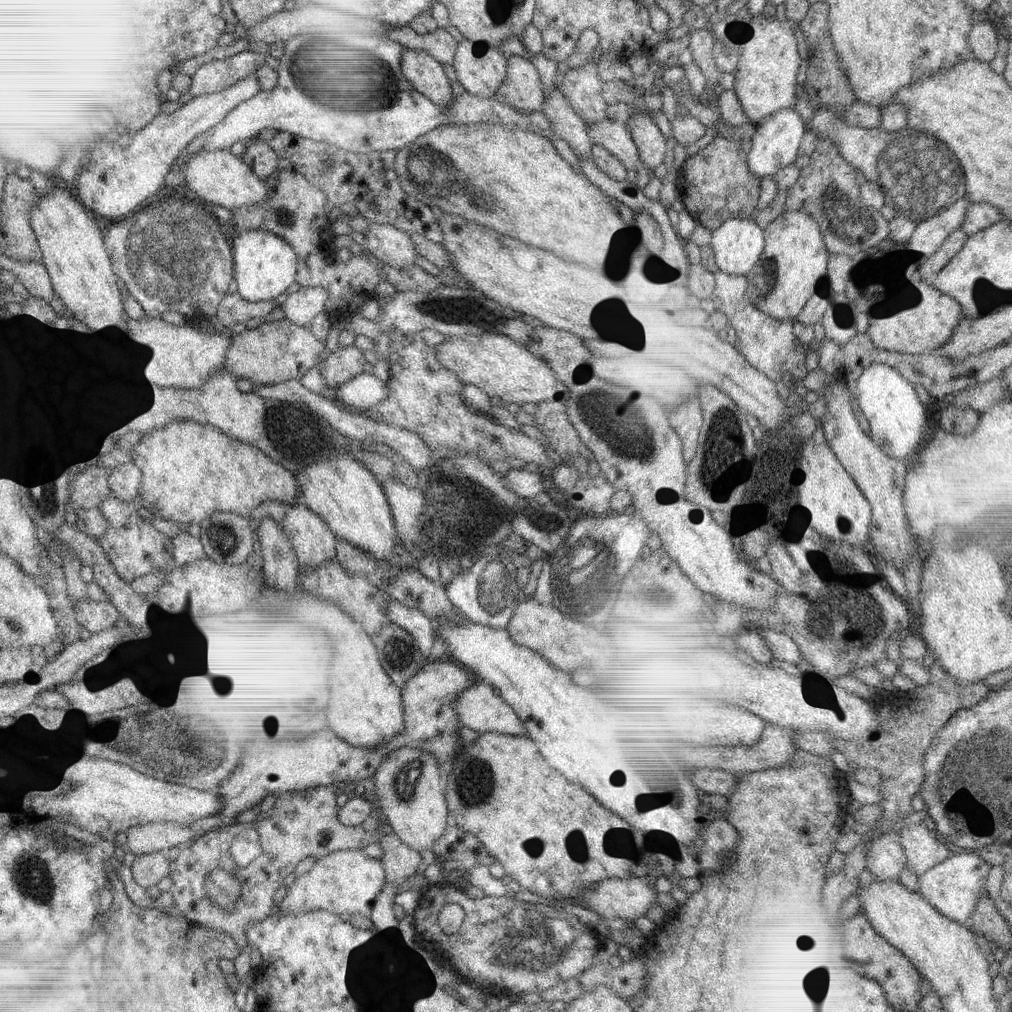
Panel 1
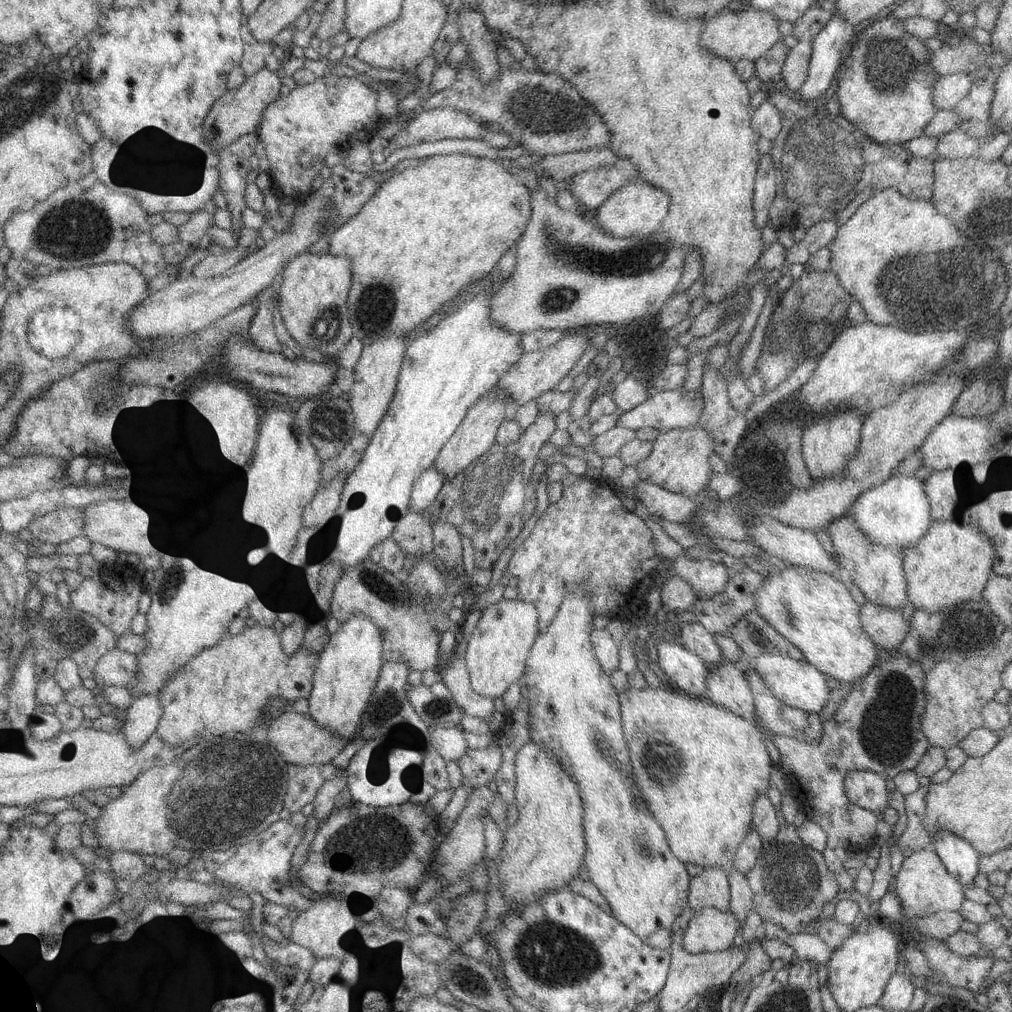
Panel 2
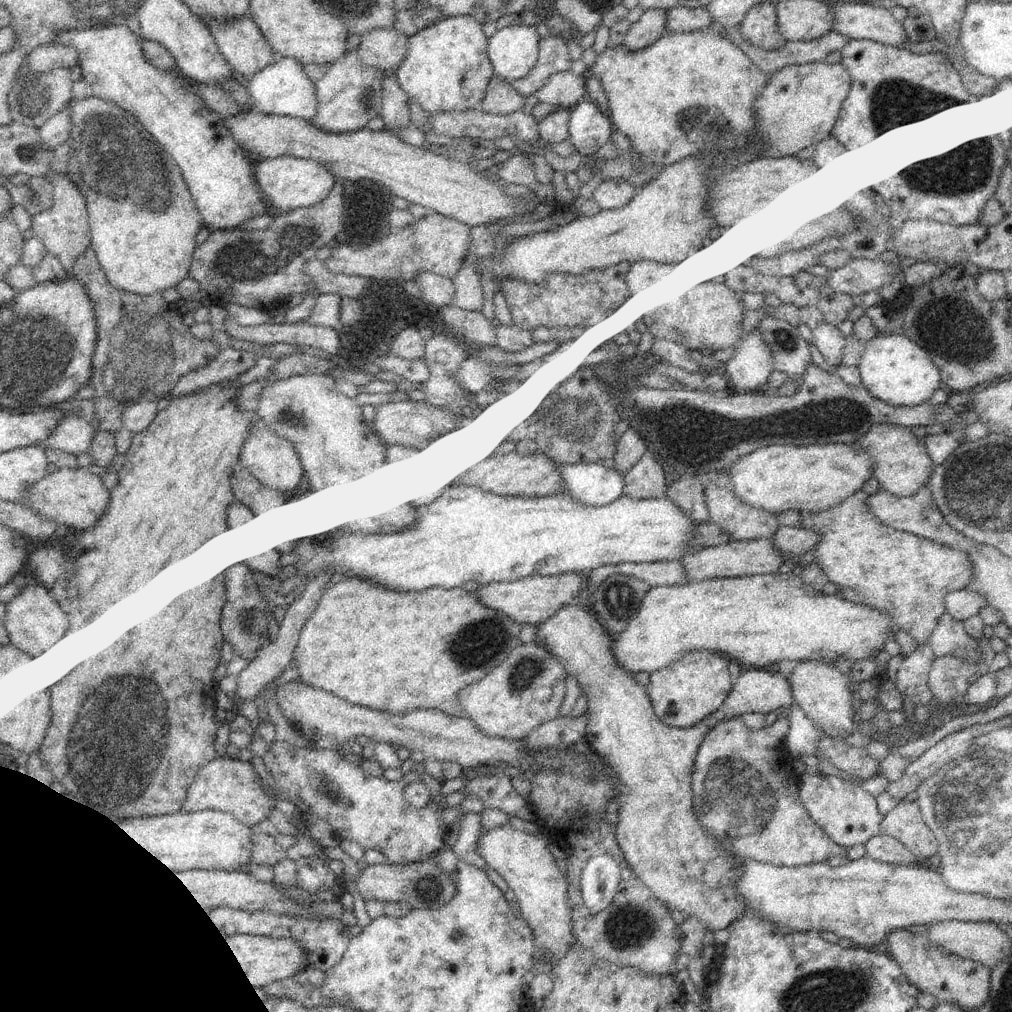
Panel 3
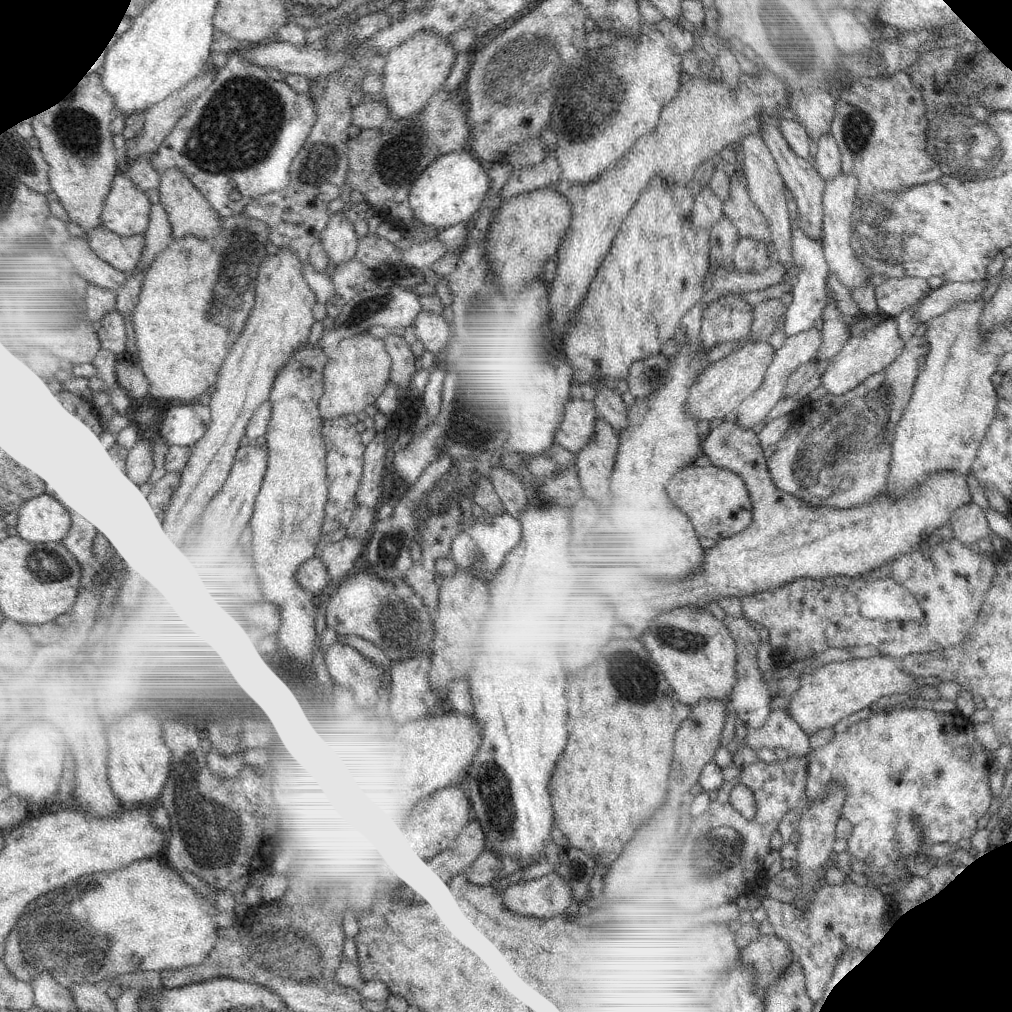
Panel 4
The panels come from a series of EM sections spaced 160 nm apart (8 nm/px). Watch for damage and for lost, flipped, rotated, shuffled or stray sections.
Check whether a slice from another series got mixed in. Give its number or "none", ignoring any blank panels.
none

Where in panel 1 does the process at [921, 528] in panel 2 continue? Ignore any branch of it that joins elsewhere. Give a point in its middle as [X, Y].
[893, 416]

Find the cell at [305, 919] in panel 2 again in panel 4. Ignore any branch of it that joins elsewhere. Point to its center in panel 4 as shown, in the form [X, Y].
[419, 65]

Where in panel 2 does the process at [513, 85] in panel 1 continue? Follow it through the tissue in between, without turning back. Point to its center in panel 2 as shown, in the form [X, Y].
[712, 886]

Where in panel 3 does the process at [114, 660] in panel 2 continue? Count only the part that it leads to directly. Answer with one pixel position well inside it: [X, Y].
[948, 637]

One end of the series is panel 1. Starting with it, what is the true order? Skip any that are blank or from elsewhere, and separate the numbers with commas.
1, 4, 3, 2

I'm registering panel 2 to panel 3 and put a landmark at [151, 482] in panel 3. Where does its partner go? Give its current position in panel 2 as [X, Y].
[720, 94]

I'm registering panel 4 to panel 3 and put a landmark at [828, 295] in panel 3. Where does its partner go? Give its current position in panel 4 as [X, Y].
[362, 247]

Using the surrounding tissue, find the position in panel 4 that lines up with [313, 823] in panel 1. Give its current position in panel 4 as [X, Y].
[799, 624]

